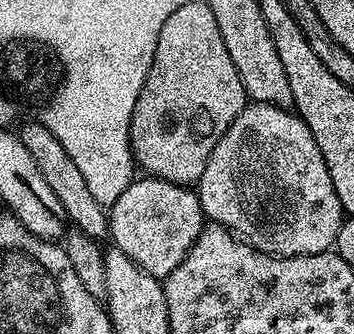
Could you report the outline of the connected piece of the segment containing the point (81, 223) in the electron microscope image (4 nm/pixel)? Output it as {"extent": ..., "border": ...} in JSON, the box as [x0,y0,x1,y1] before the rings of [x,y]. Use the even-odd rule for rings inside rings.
{"extent":[17,123,110,242],"border":[[[26,123],[21,125],[23,128],[17,129],[18,136],[24,142],[24,147],[32,153],[32,159],[40,169],[40,174],[48,182],[52,194],[60,198],[60,206],[67,221],[88,238],[99,242],[105,241],[110,235],[110,218],[104,205],[96,202],[96,198],[92,198],[92,190],[88,190],[88,182],[84,182],[84,174],[80,174],[80,166],[76,166],[72,158],[68,158],[68,150],[60,146],[58,139],[43,124]]]}

